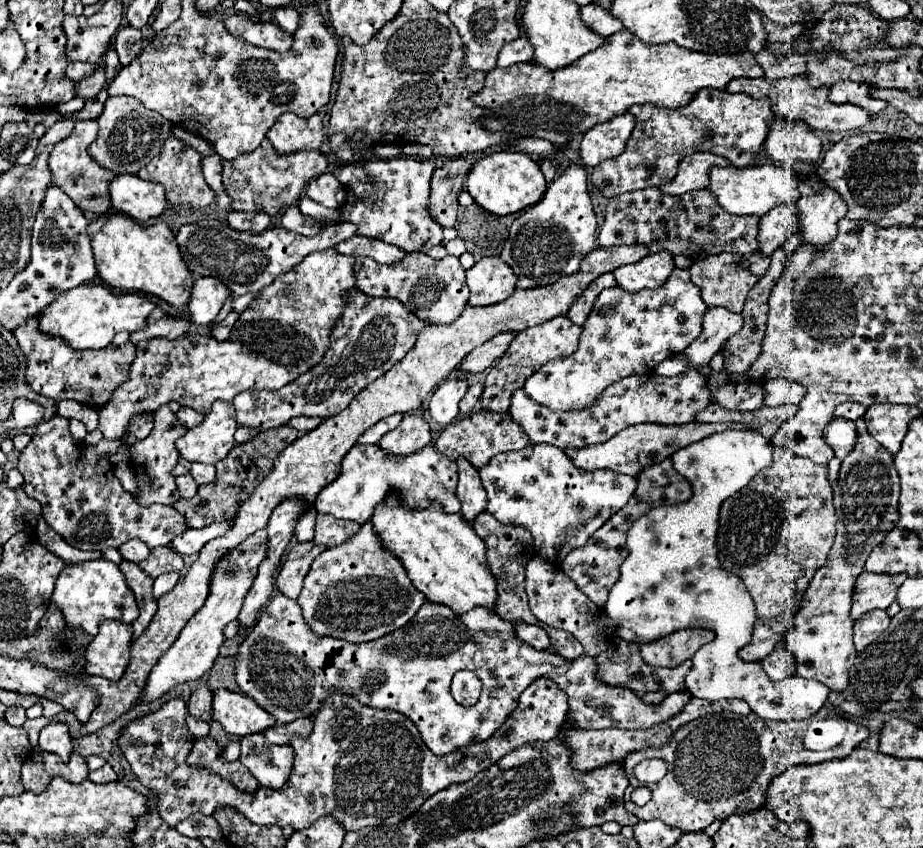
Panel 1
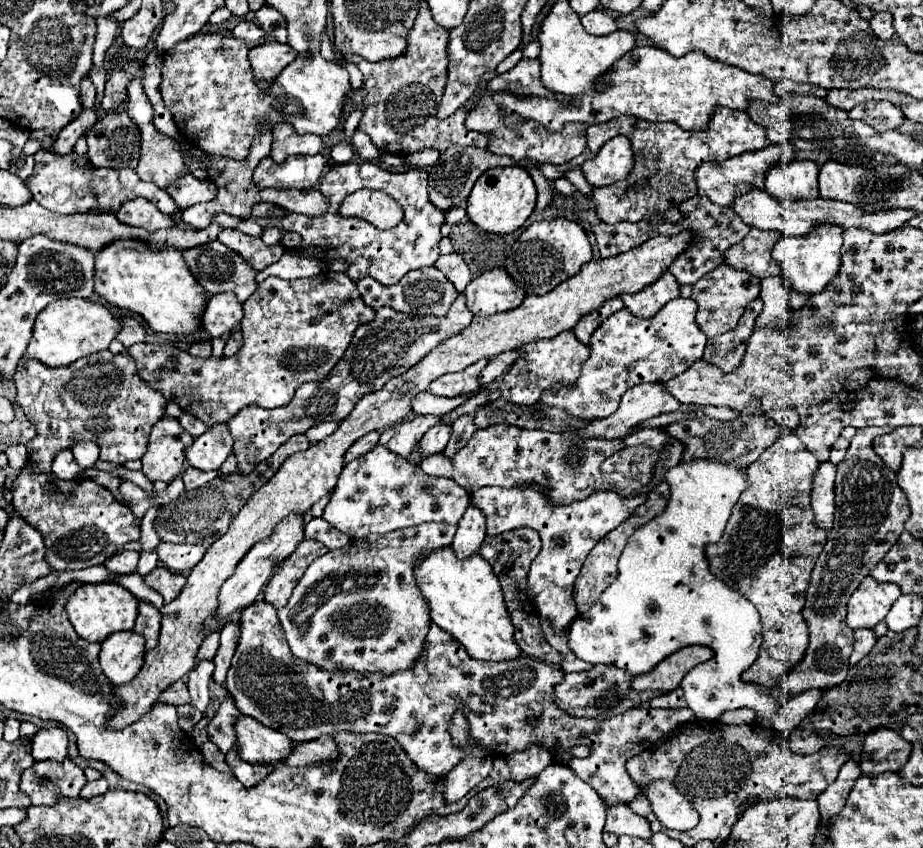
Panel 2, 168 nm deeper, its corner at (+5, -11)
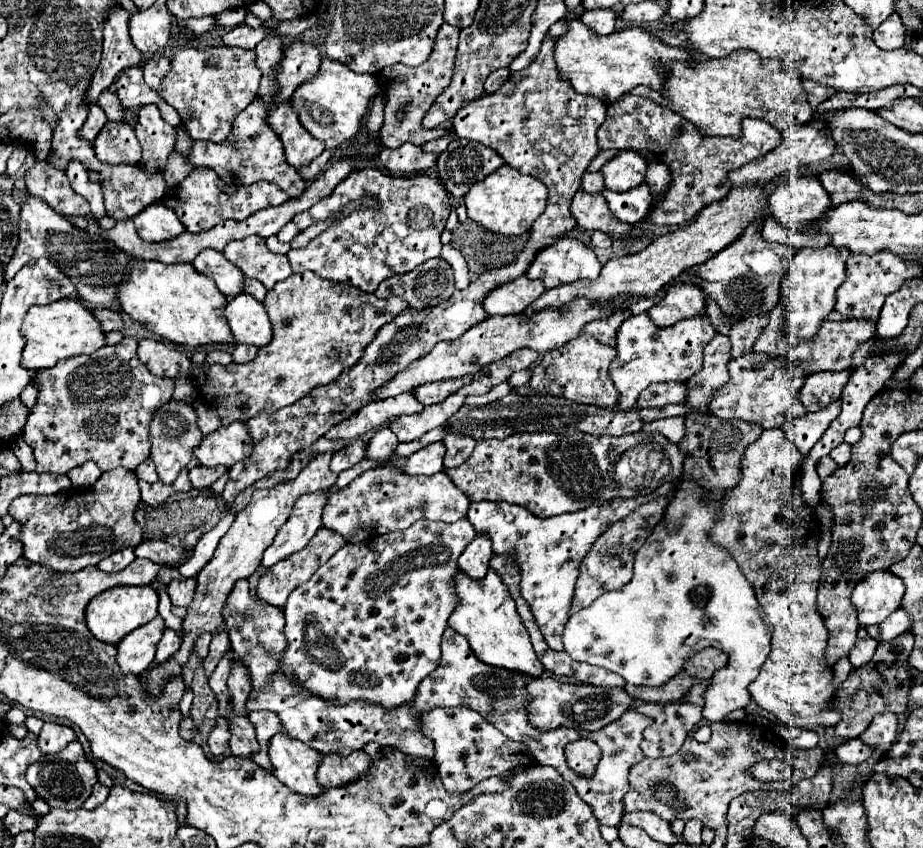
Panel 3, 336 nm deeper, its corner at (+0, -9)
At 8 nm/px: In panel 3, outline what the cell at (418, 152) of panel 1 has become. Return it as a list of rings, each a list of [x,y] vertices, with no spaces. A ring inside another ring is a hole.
[[[451,134],[451,136],[447,136],[447,138],[439,138],[439,140],[431,140],[431,142],[427,142],[427,144],[423,144],[421,148],[423,148],[423,152],[425,154],[433,154],[433,156],[439,156],[447,146],[449,146],[449,142],[455,138],[455,134]]]

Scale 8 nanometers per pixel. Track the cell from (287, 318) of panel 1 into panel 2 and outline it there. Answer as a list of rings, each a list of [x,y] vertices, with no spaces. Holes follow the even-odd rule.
[[[320,272],[312,278],[298,280],[282,280],[276,276],[266,278],[254,296],[244,302],[244,318],[242,318],[242,336],[244,344],[238,354],[230,358],[194,358],[184,350],[174,346],[158,346],[158,344],[132,344],[128,352],[136,360],[138,374],[146,380],[154,390],[162,392],[166,400],[180,402],[184,412],[192,412],[208,426],[224,424],[234,418],[246,406],[262,406],[262,408],[278,408],[286,406],[300,384],[312,380],[324,380],[328,372],[342,360],[348,344],[358,326],[374,320],[374,308],[366,306],[356,284],[344,276],[344,272]]]

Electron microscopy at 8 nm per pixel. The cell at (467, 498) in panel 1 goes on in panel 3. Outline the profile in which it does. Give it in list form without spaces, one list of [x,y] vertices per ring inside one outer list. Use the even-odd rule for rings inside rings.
[[[477,532],[457,562],[465,574],[471,574],[471,578],[483,578],[483,574],[489,568],[491,554],[493,550],[491,550],[489,536],[485,532]]]

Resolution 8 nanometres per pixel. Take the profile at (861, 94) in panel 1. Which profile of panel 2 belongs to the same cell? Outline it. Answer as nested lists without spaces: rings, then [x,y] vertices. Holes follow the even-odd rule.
[[[886,100],[858,104],[848,112],[848,116],[856,118],[856,120],[864,120],[866,124],[870,124],[872,128],[878,128],[878,130],[894,130],[906,120],[902,116],[902,110]]]

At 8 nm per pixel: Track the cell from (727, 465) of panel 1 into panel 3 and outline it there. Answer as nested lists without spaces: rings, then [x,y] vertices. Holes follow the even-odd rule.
[[[681,478],[679,484],[677,484],[677,488],[675,488],[675,496],[671,498],[671,502],[669,502],[669,506],[667,506],[667,510],[665,510],[661,522],[655,526],[655,530],[651,532],[651,536],[645,540],[645,544],[643,544],[643,546],[639,548],[639,552],[635,554],[635,574],[633,574],[631,582],[625,584],[625,586],[619,588],[619,590],[611,590],[611,592],[599,596],[591,606],[587,606],[587,608],[579,610],[577,614],[573,614],[573,616],[569,618],[569,622],[567,622],[567,626],[565,626],[565,632],[563,632],[563,646],[565,646],[563,650],[565,650],[573,660],[601,666],[601,668],[605,668],[605,670],[611,670],[611,672],[619,674],[625,682],[629,682],[629,684],[641,684],[641,686],[661,686],[663,682],[667,682],[671,676],[675,676],[675,674],[681,670],[683,662],[685,662],[691,654],[697,654],[697,652],[703,650],[703,648],[713,646],[713,648],[723,650],[723,652],[729,656],[729,660],[727,660],[727,664],[725,664],[723,668],[719,668],[719,670],[713,672],[713,676],[709,678],[709,684],[707,684],[707,688],[705,688],[705,692],[703,692],[703,702],[705,702],[705,704],[703,704],[703,718],[709,720],[709,722],[723,722],[725,716],[727,716],[729,712],[749,706],[751,694],[749,694],[747,686],[757,678],[759,668],[763,666],[763,662],[767,660],[767,656],[769,656],[769,652],[771,652],[771,628],[765,626],[763,610],[761,610],[761,606],[759,606],[759,602],[757,602],[757,598],[755,598],[755,592],[753,592],[751,584],[749,584],[747,578],[741,574],[737,562],[727,554],[727,550],[723,550],[721,546],[715,546],[715,544],[709,540],[709,534],[707,536],[707,532],[709,532],[709,530],[713,528],[713,524],[719,520],[717,514],[721,514],[723,502],[727,502],[727,498],[729,498],[729,490],[709,490],[709,488],[699,486],[699,484],[697,484],[695,480],[691,480],[691,478]]]

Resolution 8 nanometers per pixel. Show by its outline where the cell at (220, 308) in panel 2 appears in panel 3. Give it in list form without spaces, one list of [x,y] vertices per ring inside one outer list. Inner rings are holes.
[[[237,294],[231,298],[223,316],[229,322],[235,344],[253,344],[261,348],[271,340],[271,322],[263,302],[251,298],[249,294]]]

